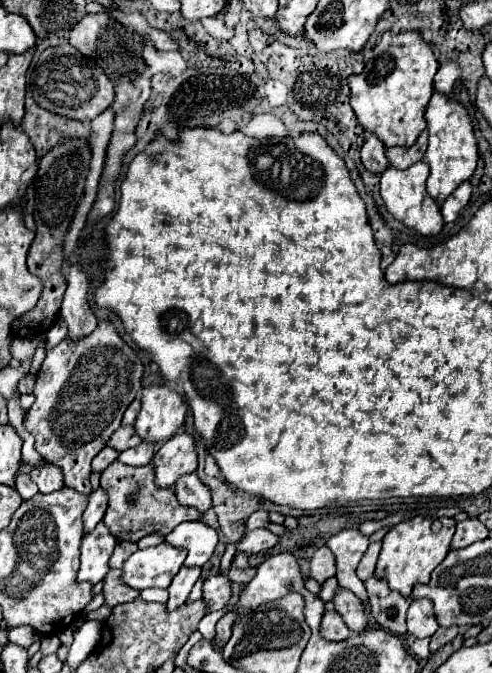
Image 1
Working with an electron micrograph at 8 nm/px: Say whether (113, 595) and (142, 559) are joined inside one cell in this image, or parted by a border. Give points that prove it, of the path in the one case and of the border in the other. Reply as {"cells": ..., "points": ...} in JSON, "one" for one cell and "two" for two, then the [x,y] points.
{"cells":"two","points":[[121,569],[123,573],[119,576],[119,580],[124,585],[140,592]]}

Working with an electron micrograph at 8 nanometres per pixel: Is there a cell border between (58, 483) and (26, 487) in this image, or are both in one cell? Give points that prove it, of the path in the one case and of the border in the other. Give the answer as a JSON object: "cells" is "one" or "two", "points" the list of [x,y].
{"cells":"two","points":[[18,474],[28,472],[31,475],[32,481],[34,481],[34,483],[36,483],[36,485],[38,486],[39,492]]}

